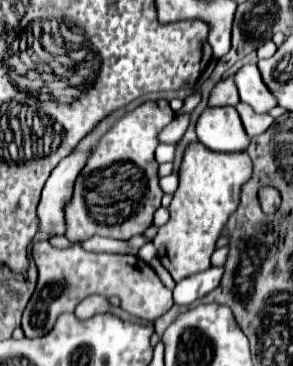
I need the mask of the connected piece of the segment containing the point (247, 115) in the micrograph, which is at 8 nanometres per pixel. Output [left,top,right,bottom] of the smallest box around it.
[237,102,273,138]

